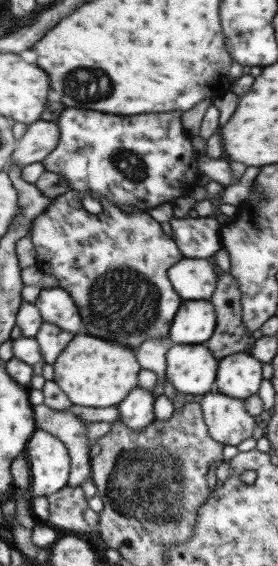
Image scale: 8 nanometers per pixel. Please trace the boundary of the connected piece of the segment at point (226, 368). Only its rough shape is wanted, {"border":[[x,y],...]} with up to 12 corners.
{"border":[[249,352],[218,360],[219,394],[256,395],[262,362]]}

